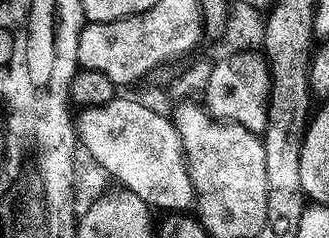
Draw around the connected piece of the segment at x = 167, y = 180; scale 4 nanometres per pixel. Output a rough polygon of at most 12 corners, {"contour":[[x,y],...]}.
{"contour":[[116,98],[77,140],[152,209],[196,203],[170,115]]}

